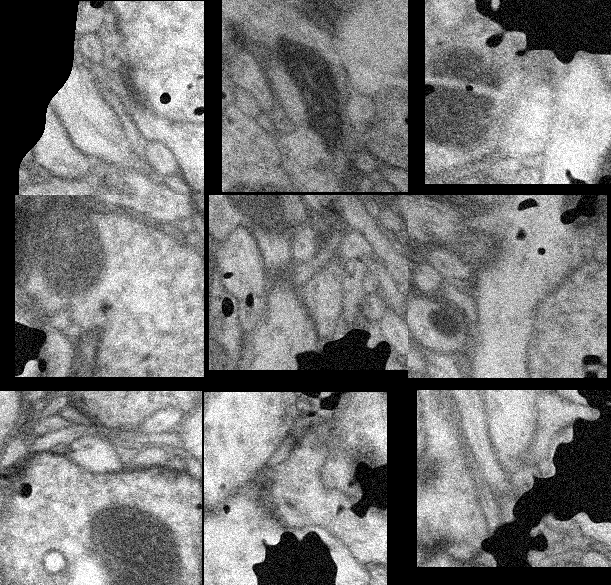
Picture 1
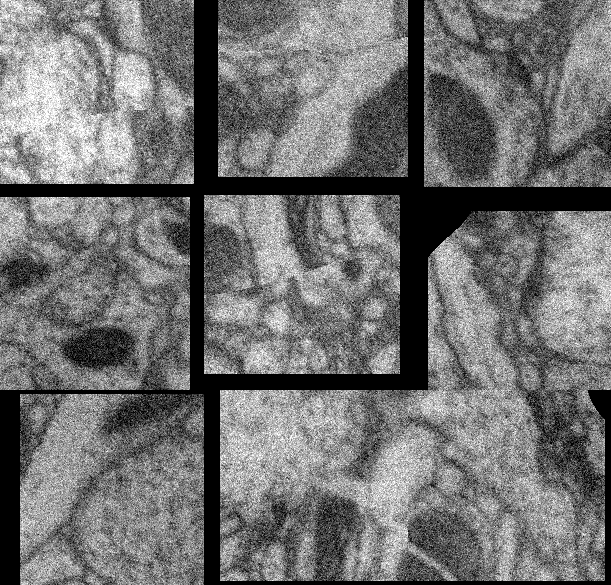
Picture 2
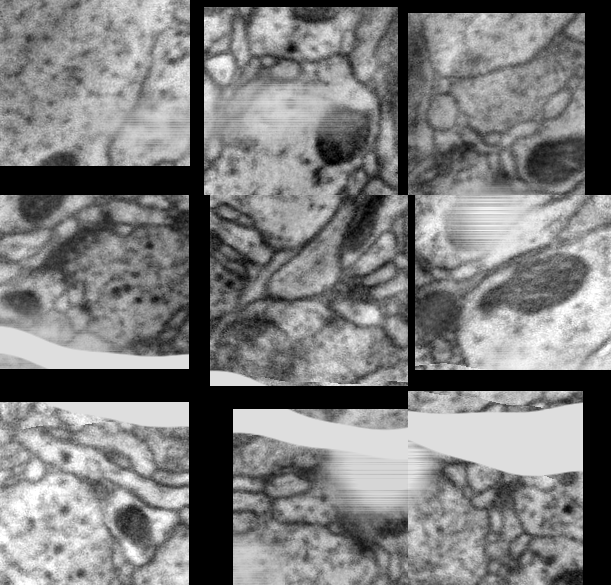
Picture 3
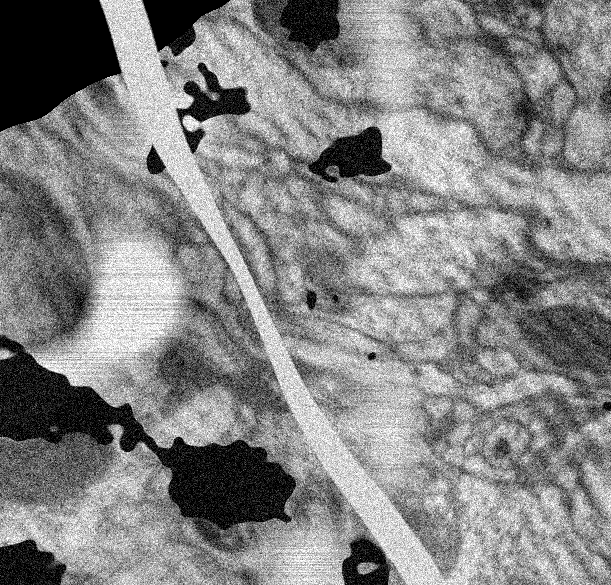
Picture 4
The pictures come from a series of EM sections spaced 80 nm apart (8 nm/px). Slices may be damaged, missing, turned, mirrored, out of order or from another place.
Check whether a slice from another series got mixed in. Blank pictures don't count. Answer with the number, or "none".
3

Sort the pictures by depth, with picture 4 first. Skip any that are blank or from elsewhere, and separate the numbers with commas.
4, 1, 2

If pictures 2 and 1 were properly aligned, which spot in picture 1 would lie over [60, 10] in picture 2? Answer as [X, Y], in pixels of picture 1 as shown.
[156, 224]

